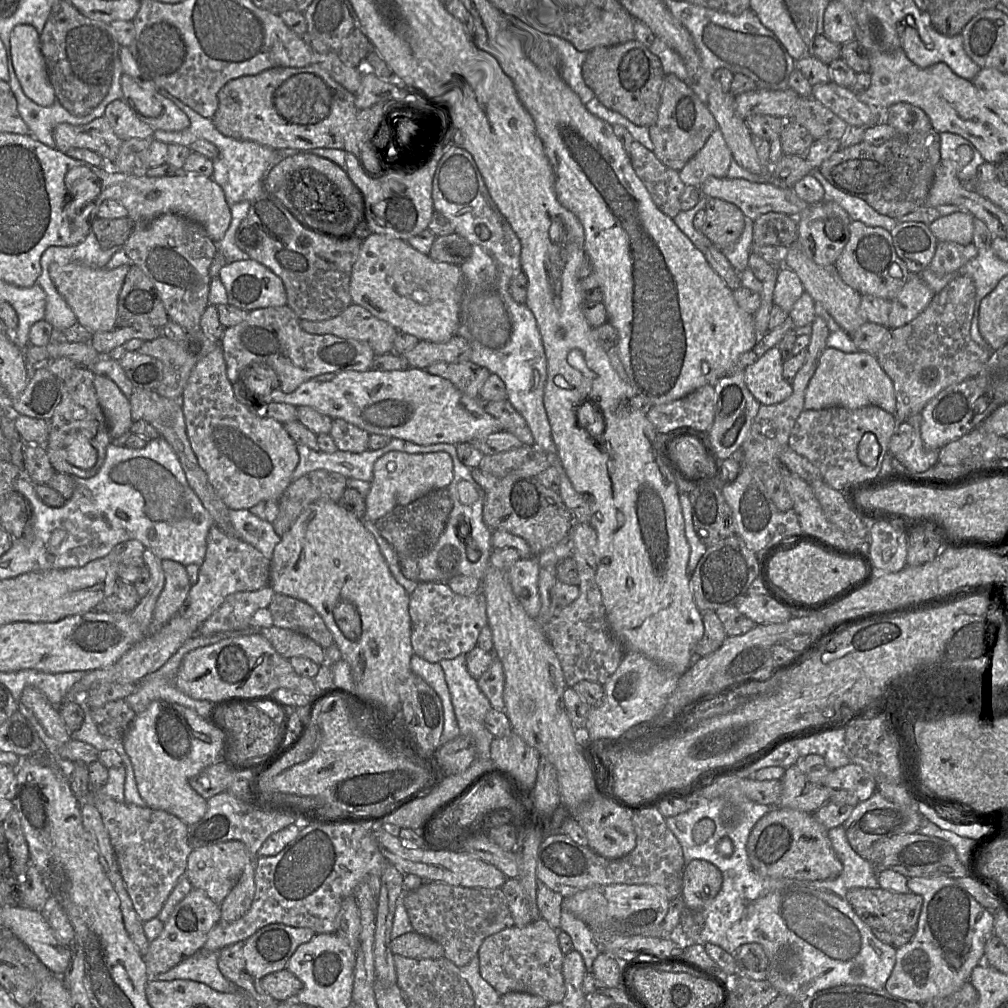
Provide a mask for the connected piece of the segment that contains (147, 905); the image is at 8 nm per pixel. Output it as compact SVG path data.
M90 786L90 795L91 802L99 811L103 824L109 834L120 875L135 912L142 922L157 917L176 882L185 875L187 858L192 850L188 843L188 825L176 816L163 810L152 809L148 806L140 807L126 802L117 802L106 795L102 788L93 789Z

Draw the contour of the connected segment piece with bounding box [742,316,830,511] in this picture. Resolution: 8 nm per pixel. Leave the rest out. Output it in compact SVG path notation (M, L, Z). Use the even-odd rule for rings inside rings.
M816 316L811 328L812 333L807 347L806 361L791 383L793 388L791 396L778 404L762 404L760 406L742 446L743 464L762 482L770 499L781 511L793 509L793 503L783 483L783 464L780 460L780 454L788 446L791 430L797 418L805 409L805 391L815 373L821 354L827 348L826 340L830 333L826 322L820 316Z

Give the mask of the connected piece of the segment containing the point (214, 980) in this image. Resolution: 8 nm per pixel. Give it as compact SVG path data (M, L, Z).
M199 950L169 971L152 976L150 980L187 979L203 983L222 993L240 991L220 972L218 968L218 955L219 952Z

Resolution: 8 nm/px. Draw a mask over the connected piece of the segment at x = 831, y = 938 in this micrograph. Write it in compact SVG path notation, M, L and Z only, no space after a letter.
M722 795L707 802L693 803L686 812L666 818L668 828L682 847L685 865L694 859L705 860L714 865L723 878L719 893L702 910L704 925L698 938L687 939L681 931L675 937L675 943L682 951L693 944L711 943L730 954L734 954L744 944L760 944L768 959L766 979L778 993L789 996L794 1005L820 990L841 985L885 989L896 962L896 949L873 934L853 910L846 896L851 888L880 887L875 867L853 850L843 826L838 826L828 831L832 847L843 866L841 874L836 878L805 881L760 875L749 862L746 844L754 825L770 808L752 802L743 795Z

